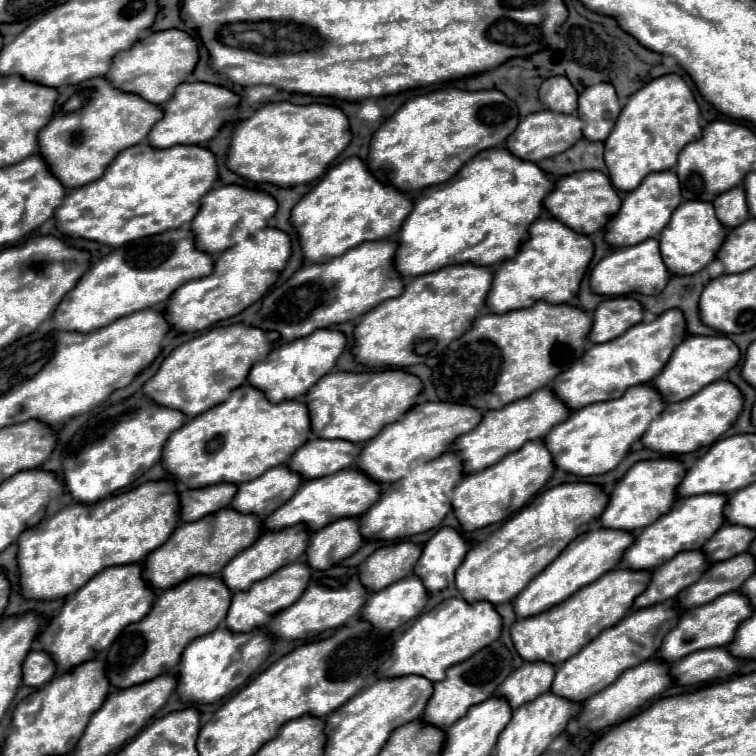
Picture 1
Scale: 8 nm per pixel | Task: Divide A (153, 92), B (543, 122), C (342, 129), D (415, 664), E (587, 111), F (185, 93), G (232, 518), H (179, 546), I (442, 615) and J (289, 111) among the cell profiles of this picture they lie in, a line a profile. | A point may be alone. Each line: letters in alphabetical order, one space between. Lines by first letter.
A
B
C J
D I
E
F
G H

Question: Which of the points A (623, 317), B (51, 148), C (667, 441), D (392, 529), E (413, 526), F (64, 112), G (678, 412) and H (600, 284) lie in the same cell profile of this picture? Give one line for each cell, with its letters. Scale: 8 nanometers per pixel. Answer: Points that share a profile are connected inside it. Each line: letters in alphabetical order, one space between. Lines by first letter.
A
B F
C G
D E
H

